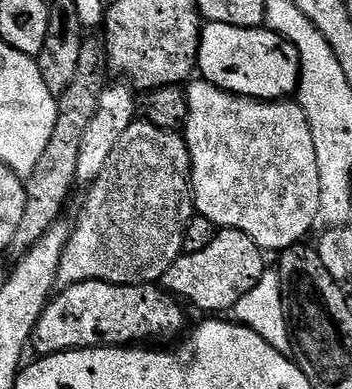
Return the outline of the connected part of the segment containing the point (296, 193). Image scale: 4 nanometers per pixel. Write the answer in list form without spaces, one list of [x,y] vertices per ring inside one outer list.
[[[194,80],[185,87],[188,100],[188,116],[184,127],[186,147],[190,153],[190,189],[194,191],[194,209],[201,217],[214,223],[215,227],[244,232],[264,252],[281,252],[290,246],[299,245],[310,229],[315,229],[320,208],[320,168],[316,160],[316,144],[312,142],[312,128],[308,116],[304,116],[301,106],[294,100],[259,102],[256,98],[241,98],[239,94],[229,94],[219,86],[205,80]]]

